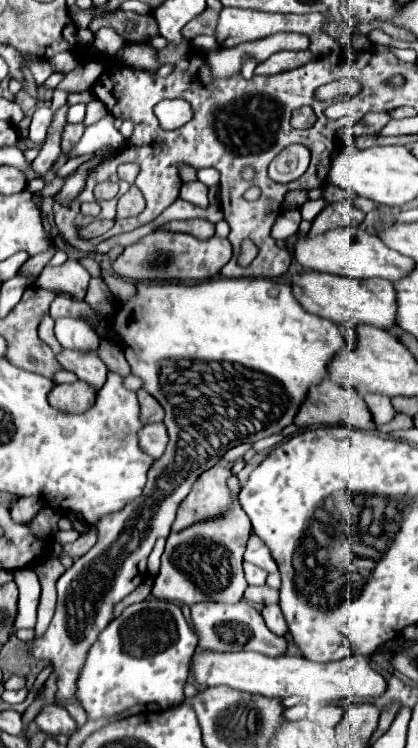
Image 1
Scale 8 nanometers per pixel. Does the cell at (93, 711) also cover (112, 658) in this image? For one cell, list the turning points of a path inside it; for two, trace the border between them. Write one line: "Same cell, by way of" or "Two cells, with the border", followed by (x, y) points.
Same cell, by way of (97, 706), (99, 697)

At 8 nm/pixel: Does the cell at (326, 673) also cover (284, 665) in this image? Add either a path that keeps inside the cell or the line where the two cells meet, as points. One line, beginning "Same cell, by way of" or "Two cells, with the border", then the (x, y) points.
Same cell, by way of (291, 676)

